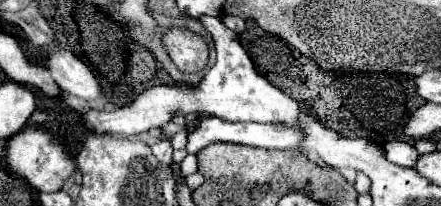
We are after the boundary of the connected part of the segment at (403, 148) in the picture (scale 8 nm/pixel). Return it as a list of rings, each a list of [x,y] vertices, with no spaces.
[[[392,140],[384,146],[386,150],[386,156],[390,162],[396,162],[398,166],[416,166],[416,160],[418,160],[418,152],[412,144],[408,142],[400,142],[400,140]]]

